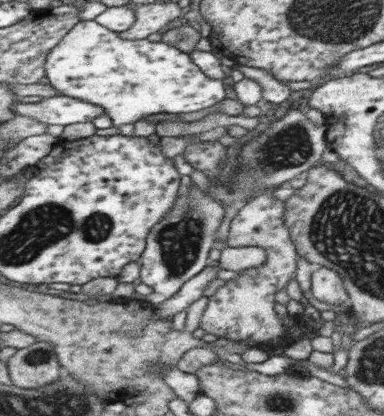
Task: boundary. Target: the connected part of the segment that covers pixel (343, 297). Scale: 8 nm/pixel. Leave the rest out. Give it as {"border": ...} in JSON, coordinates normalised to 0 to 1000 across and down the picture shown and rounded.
{"border":[[[828,642],[810,659],[810,685],[805,690],[815,719],[857,731],[906,728],[901,697],[893,690],[891,666],[872,649]]]}

